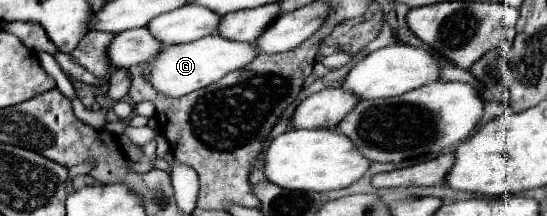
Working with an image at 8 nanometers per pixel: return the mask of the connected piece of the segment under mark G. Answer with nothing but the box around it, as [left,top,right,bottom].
[149,34,259,98]

